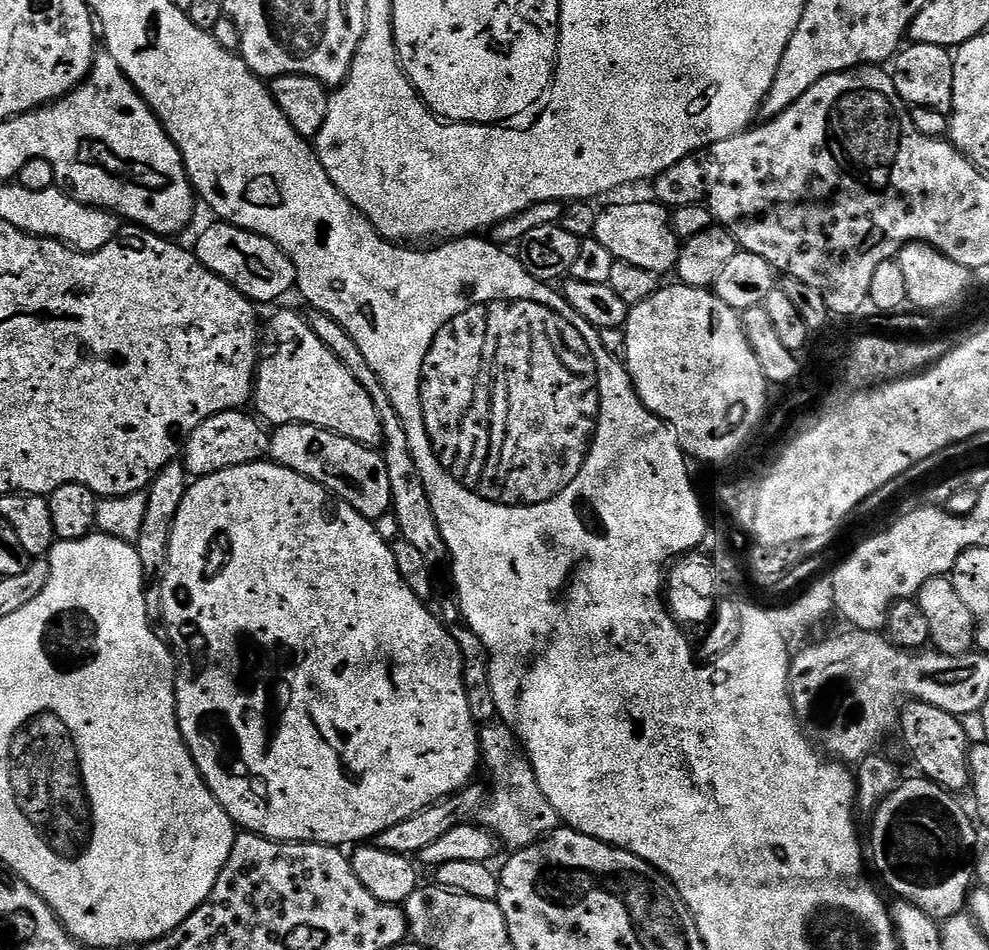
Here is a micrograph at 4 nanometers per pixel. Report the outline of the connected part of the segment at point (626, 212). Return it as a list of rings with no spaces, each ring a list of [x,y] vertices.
[[[659,202],[652,204],[616,204],[596,217],[595,240],[602,242],[616,260],[630,262],[630,266],[642,266],[657,274],[671,273],[678,262],[682,243],[672,229],[672,212]]]

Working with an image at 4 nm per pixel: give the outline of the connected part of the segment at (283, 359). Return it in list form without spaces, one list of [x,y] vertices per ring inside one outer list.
[[[278,313],[272,320],[272,340],[276,349],[259,361],[254,385],[255,411],[269,425],[309,424],[368,448],[379,449],[383,445],[382,422],[370,394],[366,394],[358,378],[338,362],[335,354],[318,342],[303,315]]]

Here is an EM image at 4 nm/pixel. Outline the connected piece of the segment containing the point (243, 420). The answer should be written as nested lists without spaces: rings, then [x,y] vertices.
[[[244,410],[219,412],[206,418],[198,430],[186,437],[182,444],[182,463],[189,477],[209,476],[218,470],[263,461],[268,456],[270,436],[267,431],[264,433],[265,425],[255,415],[246,413]]]

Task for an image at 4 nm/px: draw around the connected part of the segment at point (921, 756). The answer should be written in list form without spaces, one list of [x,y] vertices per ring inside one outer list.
[[[908,700],[900,709],[898,736],[900,732],[913,762],[920,767],[919,775],[953,794],[967,789],[972,778],[968,768],[970,739],[967,730],[960,724],[963,724],[961,717],[938,710],[938,706],[930,706],[921,700]]]

